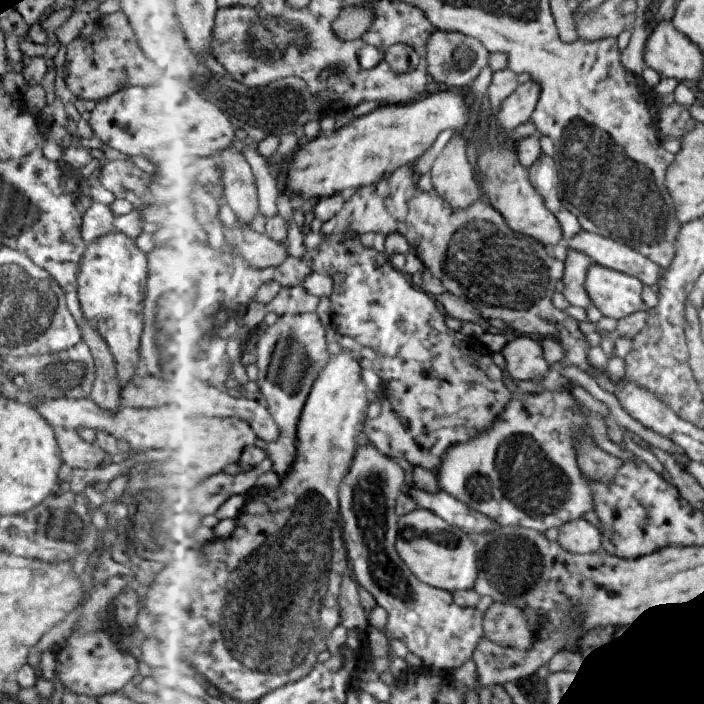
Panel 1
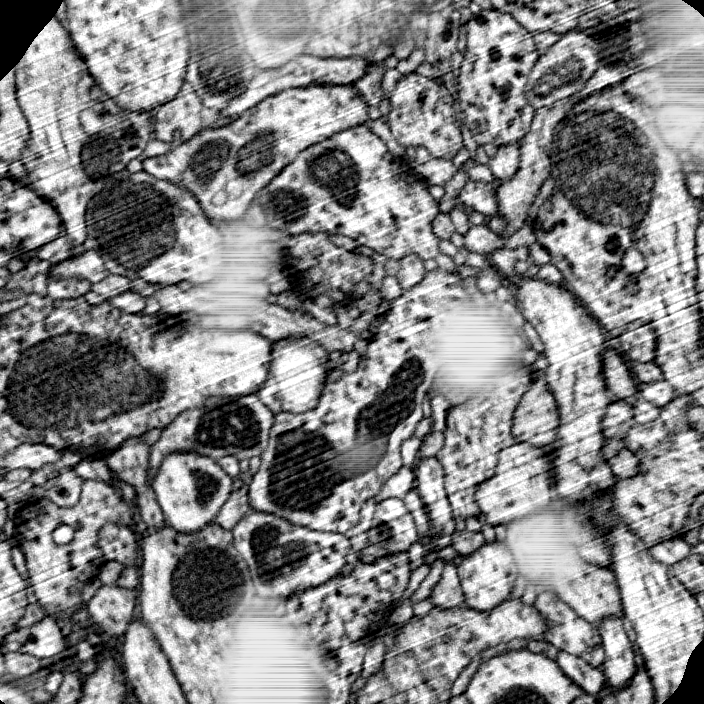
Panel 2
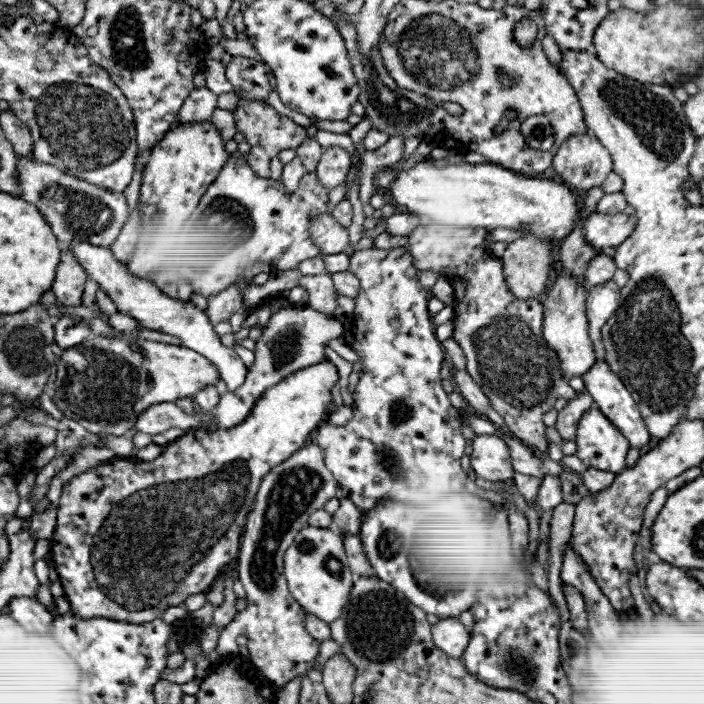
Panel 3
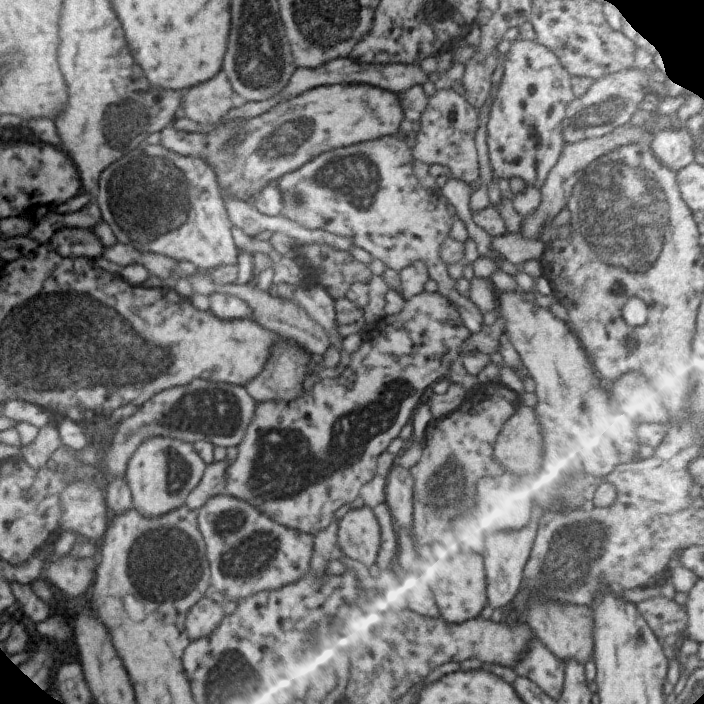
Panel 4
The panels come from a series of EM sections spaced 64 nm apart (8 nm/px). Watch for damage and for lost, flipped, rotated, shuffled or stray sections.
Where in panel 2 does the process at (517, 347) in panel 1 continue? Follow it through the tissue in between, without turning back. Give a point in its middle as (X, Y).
(391, 529)

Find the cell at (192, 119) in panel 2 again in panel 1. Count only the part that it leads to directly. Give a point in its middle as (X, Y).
(76, 454)

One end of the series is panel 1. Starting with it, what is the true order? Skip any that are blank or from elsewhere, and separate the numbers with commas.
1, 3, 4, 2

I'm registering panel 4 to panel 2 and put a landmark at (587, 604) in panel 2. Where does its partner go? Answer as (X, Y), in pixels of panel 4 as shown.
(553, 632)

